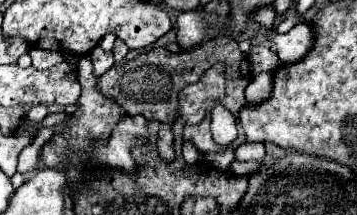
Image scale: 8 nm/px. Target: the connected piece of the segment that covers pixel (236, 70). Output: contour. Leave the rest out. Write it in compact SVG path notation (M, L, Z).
M217 35L205 41L201 47L193 47L191 51L171 53L165 47L155 47L131 61L113 65L101 79L99 89L105 97L119 103L129 115L143 115L147 119L175 119L175 105L177 105L177 93L169 91L181 91L191 81L199 81L205 69L209 69L213 63L225 63L231 65L231 91L227 101L227 109L237 117L243 107L243 91L249 83L249 61L247 55L239 49L239 43L233 37Z

